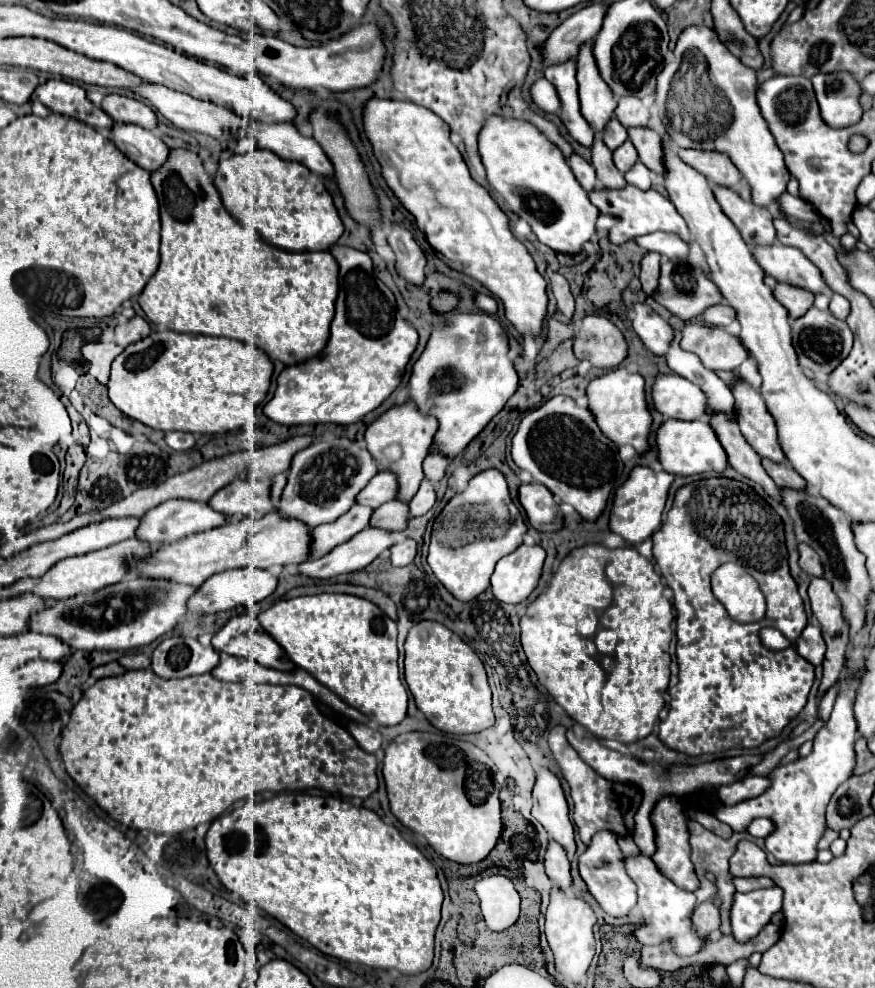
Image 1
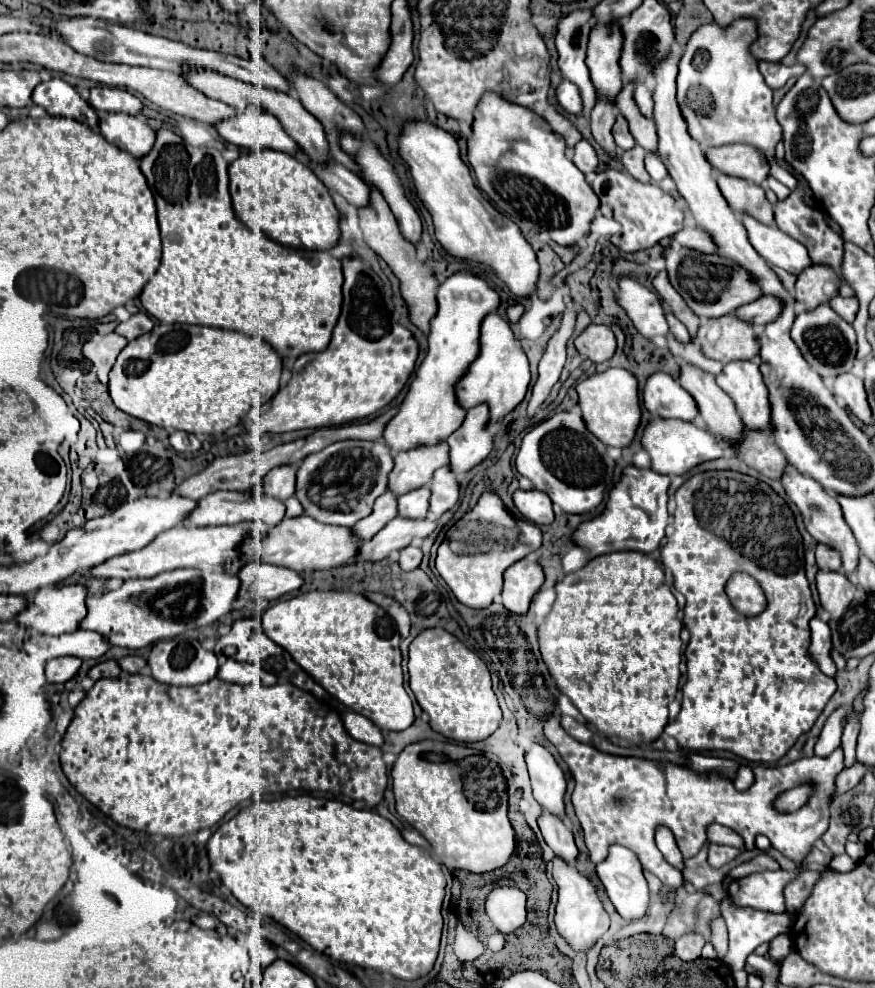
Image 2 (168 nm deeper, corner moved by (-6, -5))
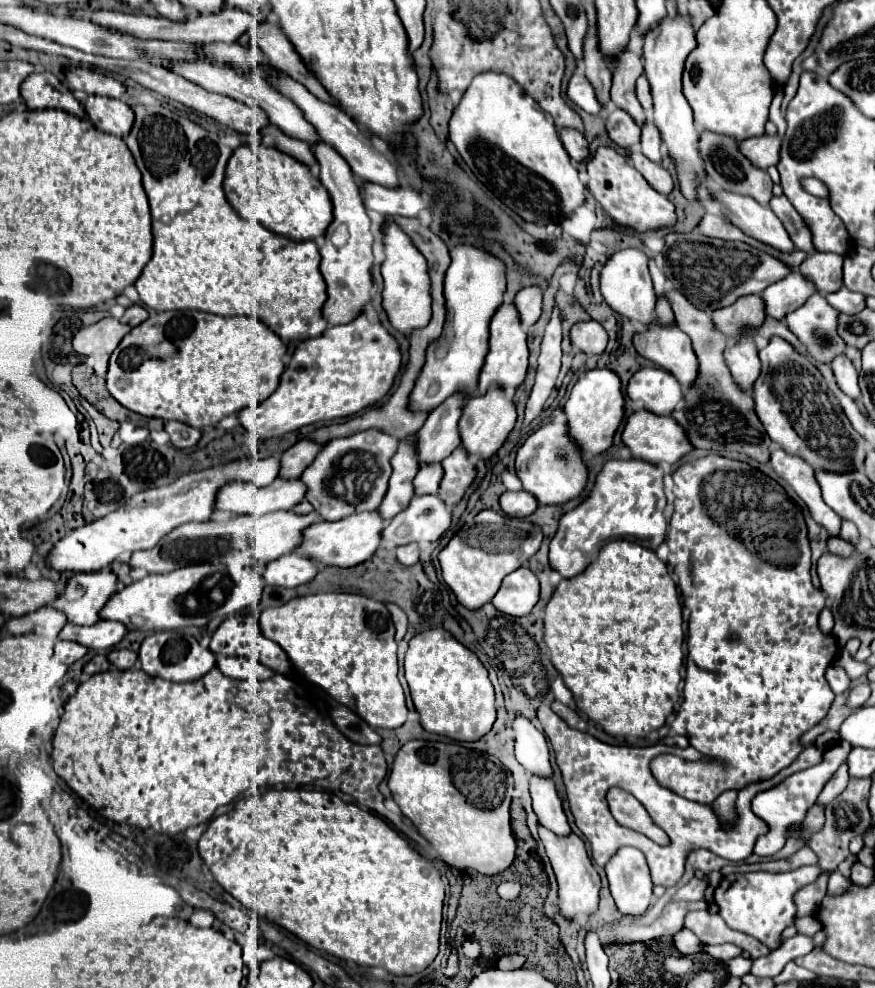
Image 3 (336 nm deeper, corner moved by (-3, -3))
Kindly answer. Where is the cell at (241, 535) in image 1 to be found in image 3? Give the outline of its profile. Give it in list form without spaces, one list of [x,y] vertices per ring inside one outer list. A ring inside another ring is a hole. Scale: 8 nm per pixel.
[[[364,511],[360,515],[348,515],[348,519],[336,521],[336,523],[328,523],[328,521],[320,521],[310,525],[304,531],[304,539],[302,545],[298,547],[300,555],[306,555],[318,563],[324,565],[336,565],[336,567],[354,567],[360,565],[364,561],[368,561],[378,545],[380,545],[380,531],[384,529],[384,519],[378,511]]]

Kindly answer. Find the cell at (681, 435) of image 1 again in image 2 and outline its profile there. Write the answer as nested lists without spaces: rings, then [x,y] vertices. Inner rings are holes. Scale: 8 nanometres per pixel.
[[[661,417],[653,419],[645,427],[641,443],[651,457],[651,463],[653,463],[651,469],[661,475],[685,475],[693,467],[705,461],[723,457],[723,447],[715,441],[713,435],[709,435],[705,427],[699,427],[697,423],[689,423],[689,421],[679,421],[679,419],[661,419]]]

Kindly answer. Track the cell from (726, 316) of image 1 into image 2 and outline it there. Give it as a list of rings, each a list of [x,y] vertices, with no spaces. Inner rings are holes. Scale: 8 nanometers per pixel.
[[[759,297],[757,301],[753,303],[747,303],[747,305],[741,305],[735,315],[737,317],[743,317],[743,321],[751,321],[751,325],[755,327],[763,327],[767,325],[769,321],[773,321],[777,315],[781,313],[781,301],[775,299],[775,297]]]

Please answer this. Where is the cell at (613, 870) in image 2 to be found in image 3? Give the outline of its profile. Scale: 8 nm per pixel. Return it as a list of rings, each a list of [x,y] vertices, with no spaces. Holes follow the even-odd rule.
[[[622,847],[606,865],[610,891],[622,915],[642,915],[652,899],[652,879],[644,853]]]

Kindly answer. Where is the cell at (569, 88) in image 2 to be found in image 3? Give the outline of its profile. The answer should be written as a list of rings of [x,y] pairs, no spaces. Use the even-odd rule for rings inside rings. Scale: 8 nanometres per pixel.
[[[574,73],[570,83],[568,83],[568,97],[580,105],[586,113],[598,115],[602,111],[602,105],[596,99],[596,91],[592,87],[592,83],[588,83],[584,73]]]

